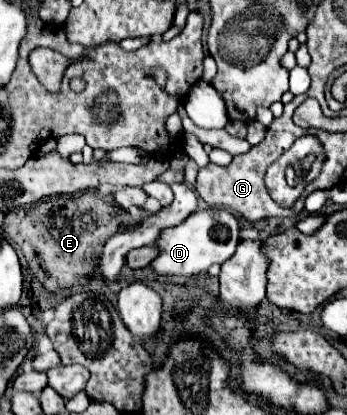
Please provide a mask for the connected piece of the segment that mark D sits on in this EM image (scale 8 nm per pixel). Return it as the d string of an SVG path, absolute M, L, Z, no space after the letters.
M209 207L189 215L181 225L171 227L157 241L159 257L151 263L151 267L161 275L183 275L193 277L201 271L207 271L213 263L221 265L233 257L235 247L239 243L239 221L227 209Z

